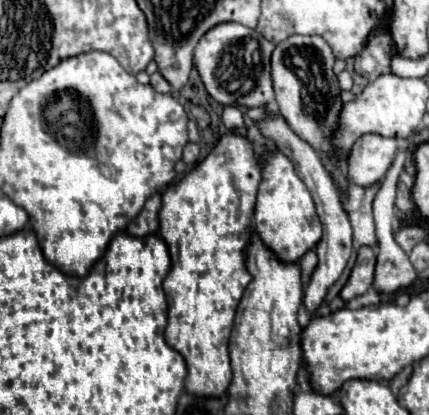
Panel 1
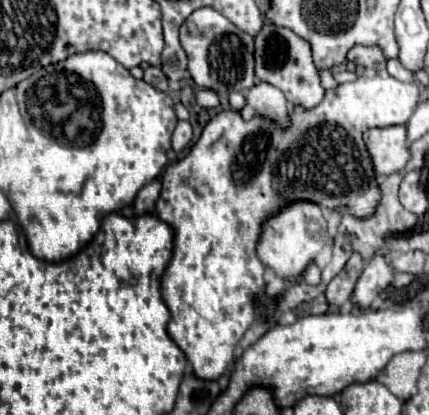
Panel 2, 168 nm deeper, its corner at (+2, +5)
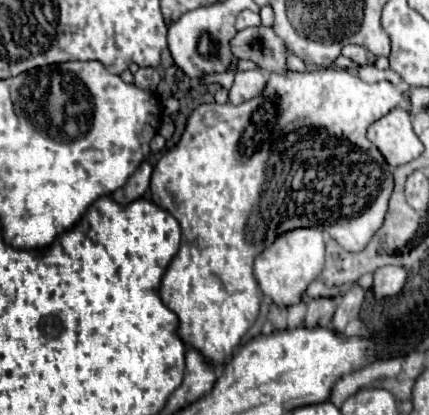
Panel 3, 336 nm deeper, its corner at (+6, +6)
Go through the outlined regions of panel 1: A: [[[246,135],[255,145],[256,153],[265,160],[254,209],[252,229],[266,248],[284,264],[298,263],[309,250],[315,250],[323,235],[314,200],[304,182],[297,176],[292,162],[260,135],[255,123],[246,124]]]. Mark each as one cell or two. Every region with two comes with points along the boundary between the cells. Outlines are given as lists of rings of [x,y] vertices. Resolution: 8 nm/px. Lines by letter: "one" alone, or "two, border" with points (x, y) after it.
A: one

